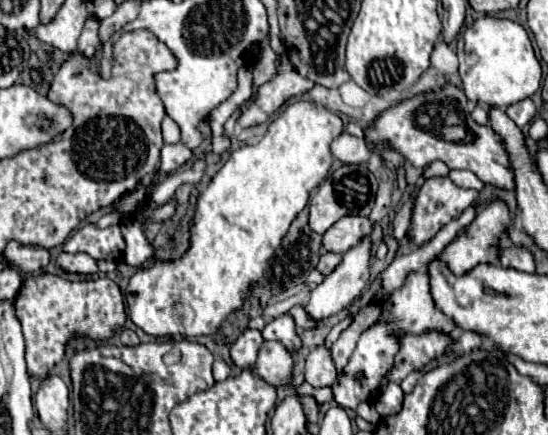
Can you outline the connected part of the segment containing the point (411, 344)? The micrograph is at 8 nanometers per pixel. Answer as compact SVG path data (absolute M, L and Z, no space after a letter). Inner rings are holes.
M431 331L425 335L407 335L401 339L401 351L395 357L395 367L393 371L385 377L383 387L387 385L387 381L395 381L401 383L411 371L421 369L425 363L429 363L435 357L441 357L445 347L451 343L453 339L449 335Z

